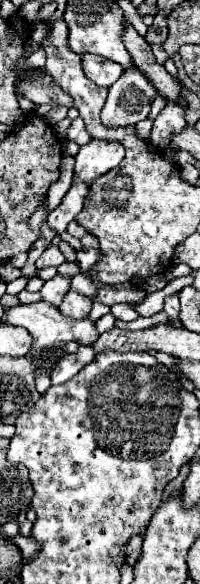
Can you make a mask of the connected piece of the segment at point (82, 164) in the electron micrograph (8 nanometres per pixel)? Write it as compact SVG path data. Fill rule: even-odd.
M92 139L88 145L80 147L76 159L76 175L90 185L96 177L118 167L124 159L124 147L116 141Z

